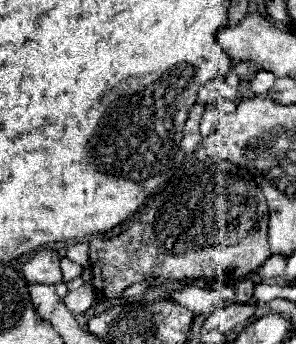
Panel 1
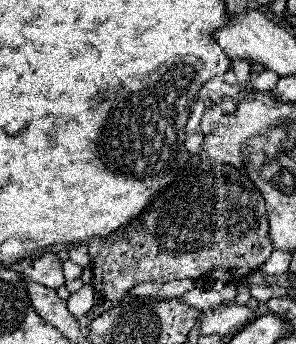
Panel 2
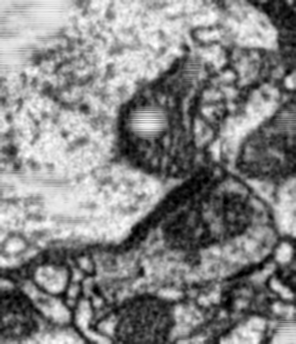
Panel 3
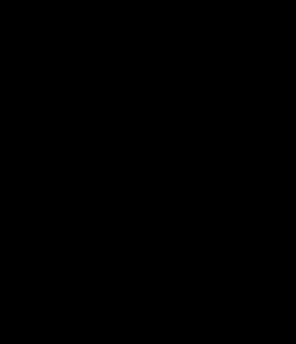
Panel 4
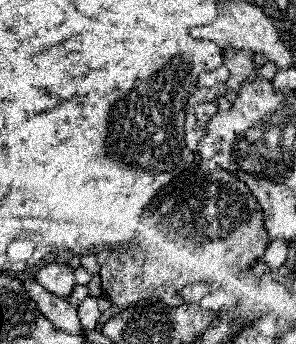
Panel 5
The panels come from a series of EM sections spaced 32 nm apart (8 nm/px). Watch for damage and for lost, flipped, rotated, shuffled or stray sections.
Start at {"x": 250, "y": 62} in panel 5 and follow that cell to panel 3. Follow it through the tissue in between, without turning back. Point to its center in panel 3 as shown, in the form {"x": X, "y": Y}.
{"x": 248, "y": 64}

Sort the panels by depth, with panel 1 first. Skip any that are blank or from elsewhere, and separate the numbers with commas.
1, 2, 5, 3

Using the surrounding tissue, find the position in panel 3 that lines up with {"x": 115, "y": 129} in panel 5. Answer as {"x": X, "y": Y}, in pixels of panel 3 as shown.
{"x": 121, "y": 132}

